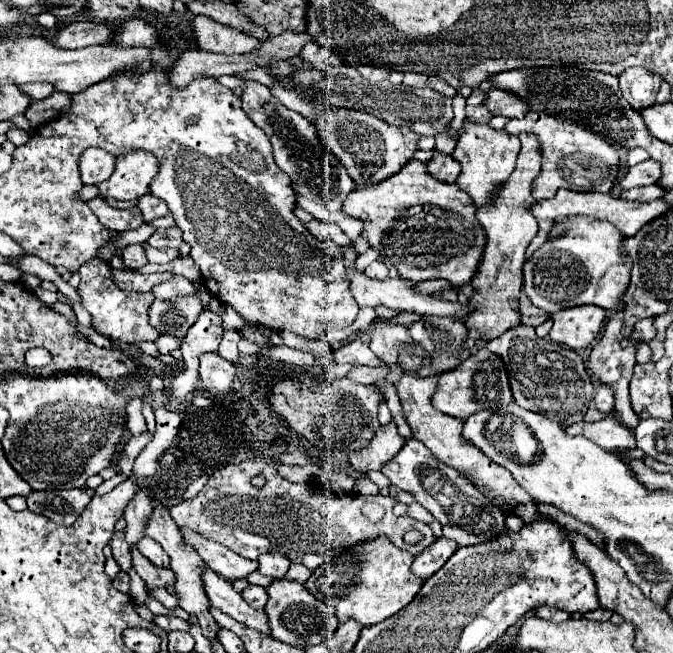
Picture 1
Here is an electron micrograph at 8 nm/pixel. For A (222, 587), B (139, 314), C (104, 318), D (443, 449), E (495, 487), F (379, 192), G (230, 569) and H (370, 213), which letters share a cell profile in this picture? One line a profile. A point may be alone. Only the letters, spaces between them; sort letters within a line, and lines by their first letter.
A
B C
D E
F H
G

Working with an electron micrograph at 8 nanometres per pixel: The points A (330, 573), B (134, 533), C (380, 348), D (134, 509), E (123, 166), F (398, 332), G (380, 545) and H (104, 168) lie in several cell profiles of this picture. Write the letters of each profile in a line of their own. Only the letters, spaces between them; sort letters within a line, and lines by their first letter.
A G
B D
C F
E
H

